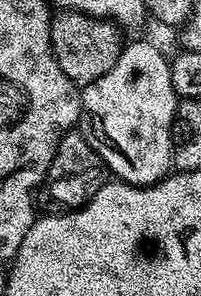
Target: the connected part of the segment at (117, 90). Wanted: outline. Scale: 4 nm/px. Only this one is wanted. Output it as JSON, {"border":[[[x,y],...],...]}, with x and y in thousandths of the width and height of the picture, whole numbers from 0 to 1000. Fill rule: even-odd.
{"border":[[[657,145],[602,169],[587,206],[507,260],[433,284],[408,307],[408,361],[458,399],[498,456],[637,554],[577,578],[572,601],[622,618],[731,625],[786,618],[856,564],[856,412],[886,324],[856,284],[841,189],[816,189],[756,145]]]}

